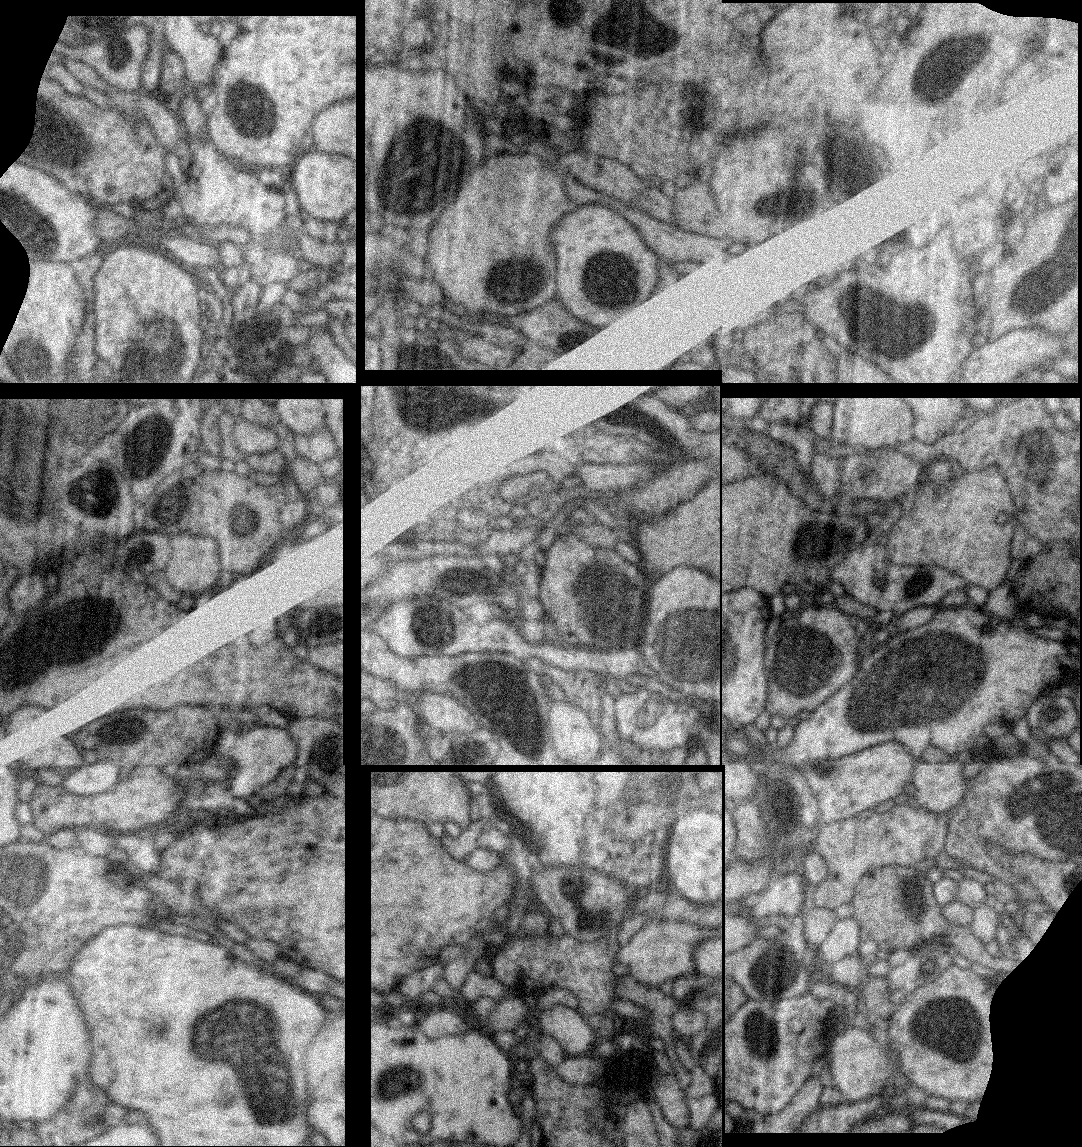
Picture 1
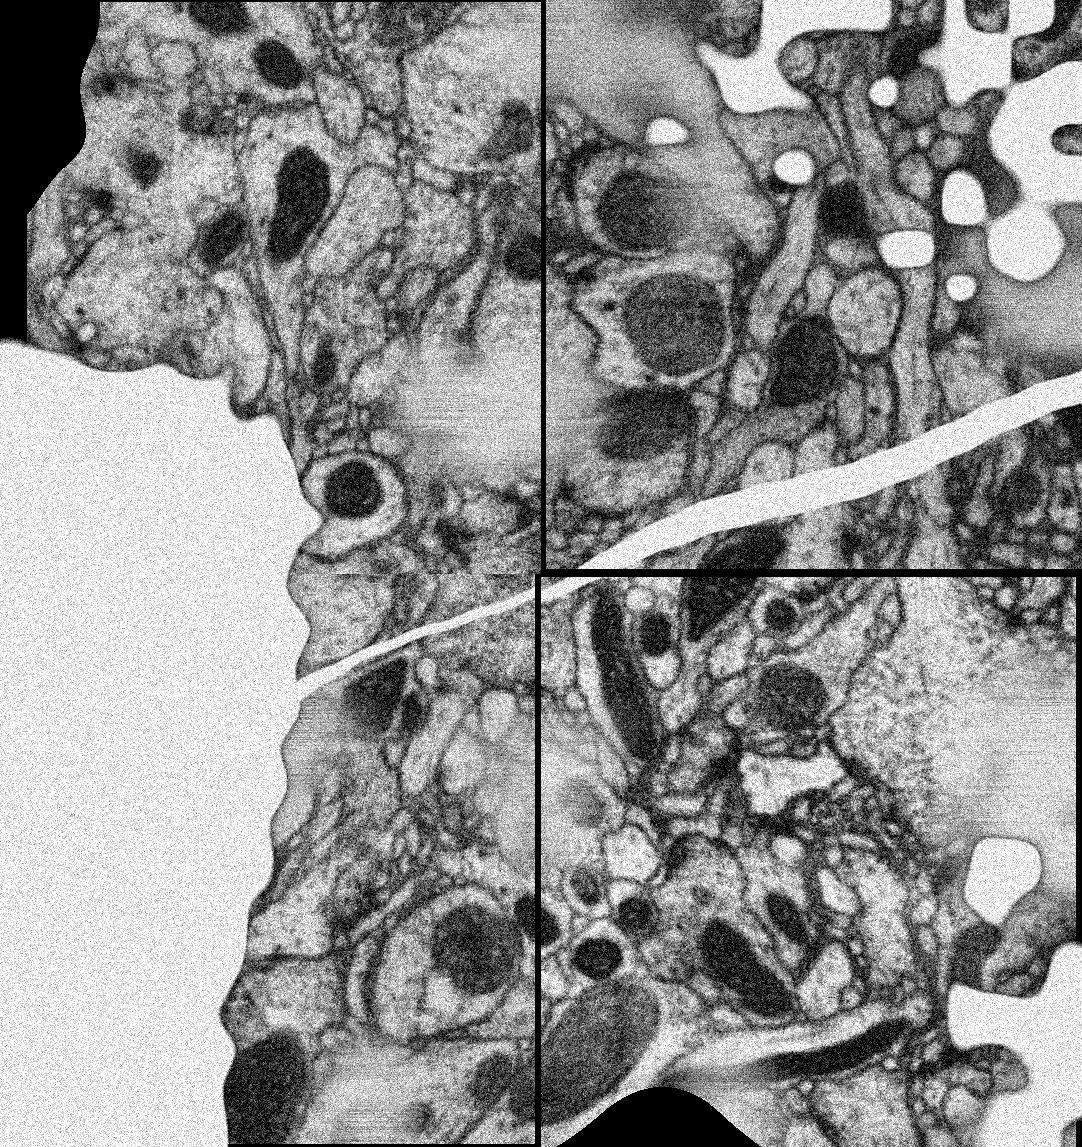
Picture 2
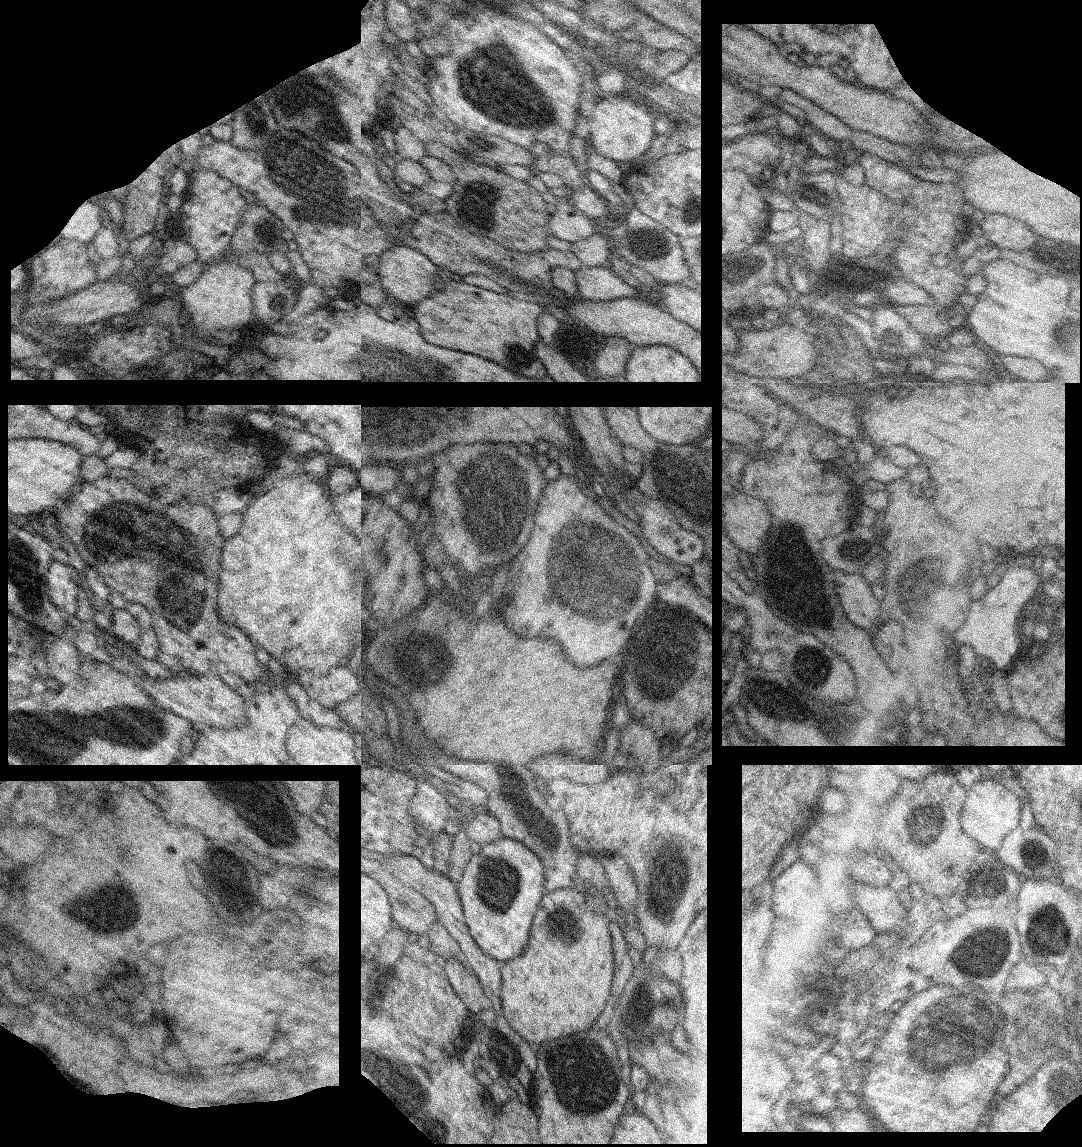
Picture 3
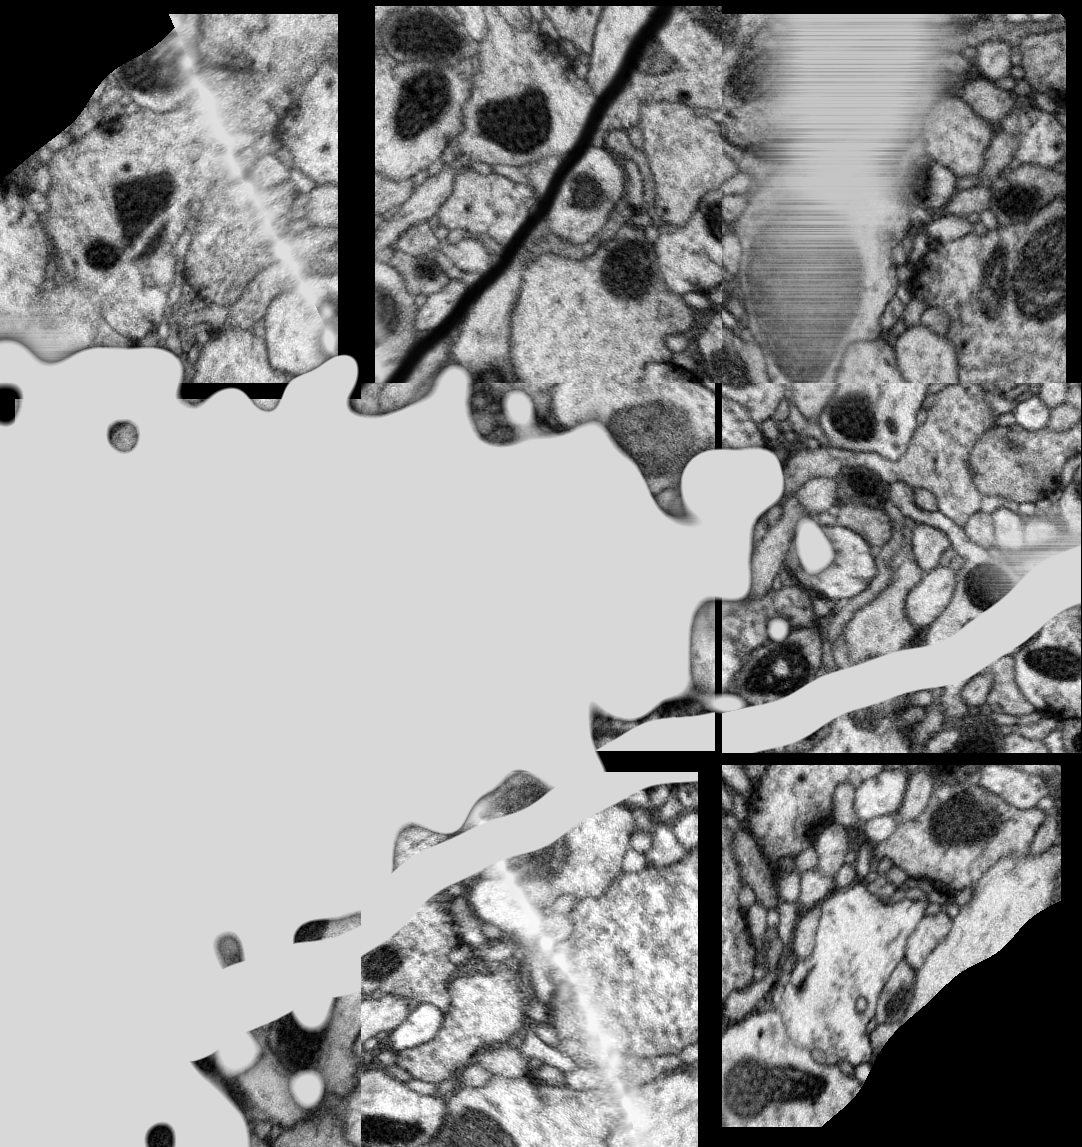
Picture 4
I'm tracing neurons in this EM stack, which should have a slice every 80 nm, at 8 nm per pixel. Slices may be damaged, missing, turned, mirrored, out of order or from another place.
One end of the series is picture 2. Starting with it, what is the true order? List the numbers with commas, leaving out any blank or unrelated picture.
2, 3, 1, 4

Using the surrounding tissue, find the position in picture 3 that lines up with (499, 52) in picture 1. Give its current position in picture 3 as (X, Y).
(497, 1128)

